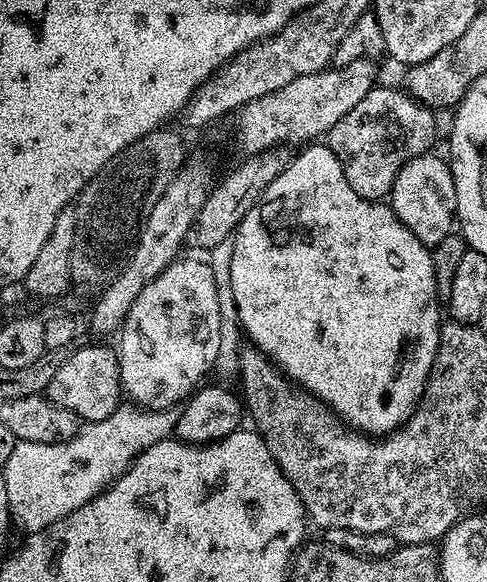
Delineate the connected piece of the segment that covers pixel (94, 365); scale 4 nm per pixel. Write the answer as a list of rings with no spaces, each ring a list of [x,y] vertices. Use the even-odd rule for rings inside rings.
[[[92,344],[89,348],[71,352],[67,353],[69,356],[64,361],[61,359],[57,363],[54,378],[50,378],[47,399],[70,410],[84,422],[110,418],[110,414],[114,414],[122,404],[120,364],[116,360],[115,351],[111,347],[99,348],[98,345]]]

